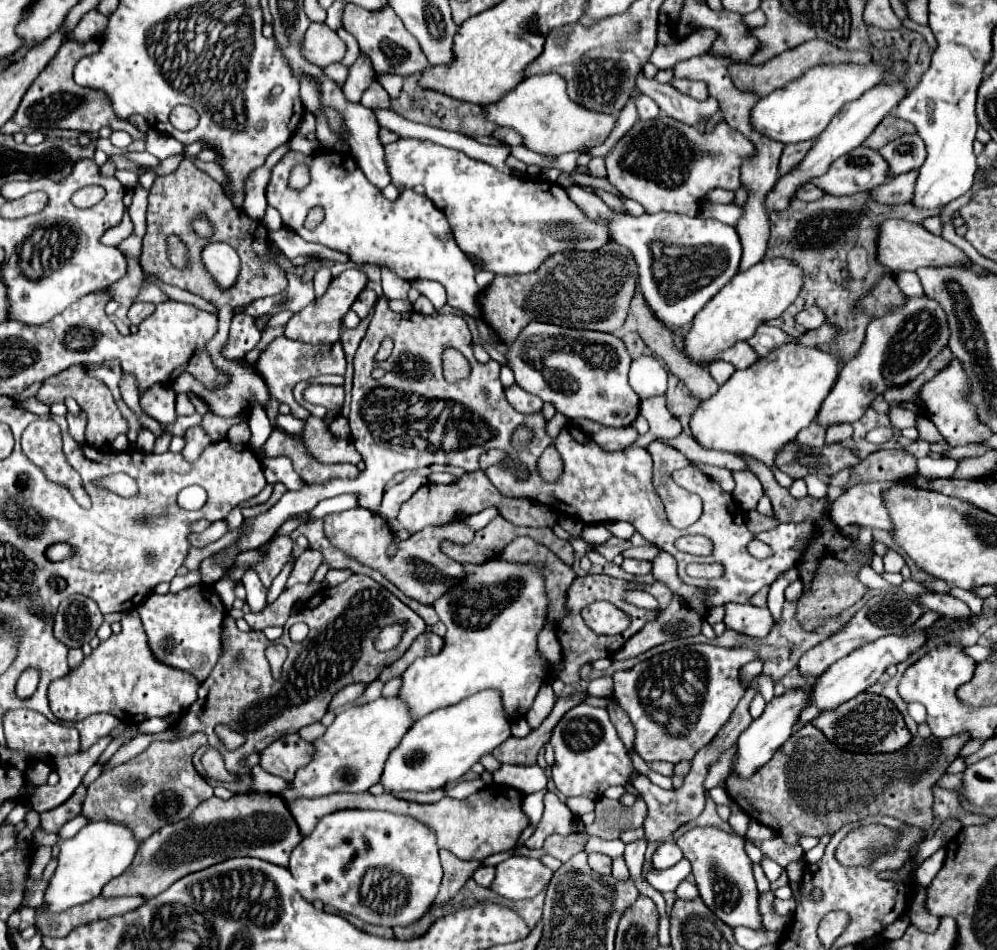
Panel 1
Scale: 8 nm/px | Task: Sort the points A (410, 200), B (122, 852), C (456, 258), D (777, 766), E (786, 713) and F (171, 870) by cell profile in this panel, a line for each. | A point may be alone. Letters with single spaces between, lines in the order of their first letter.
A C
B
D
E
F

